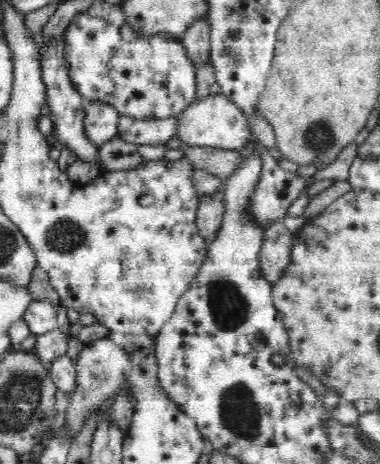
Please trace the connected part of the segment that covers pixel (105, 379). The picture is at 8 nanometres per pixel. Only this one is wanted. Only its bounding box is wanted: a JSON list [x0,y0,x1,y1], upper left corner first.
[65,338,130,436]

